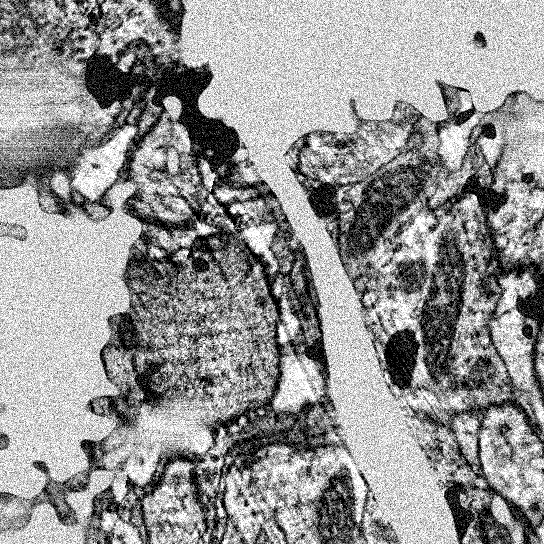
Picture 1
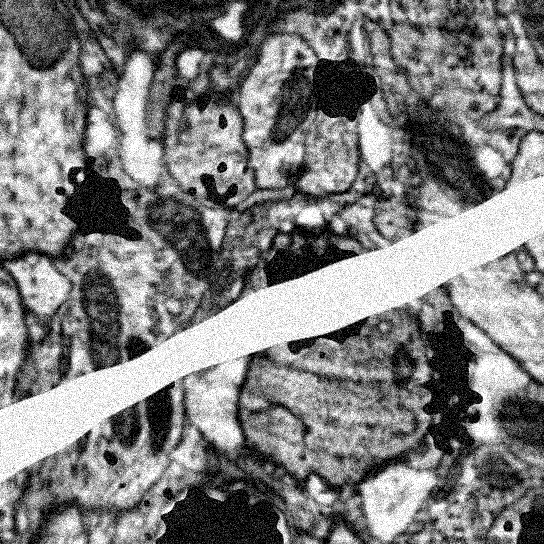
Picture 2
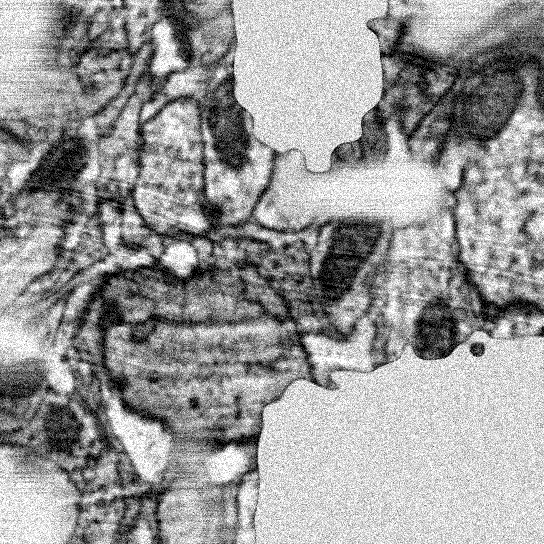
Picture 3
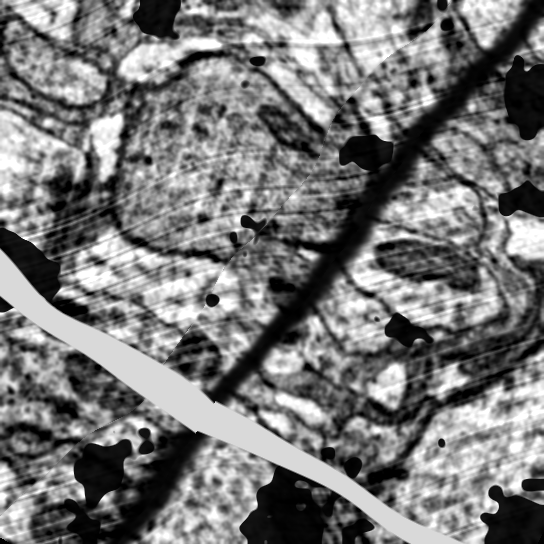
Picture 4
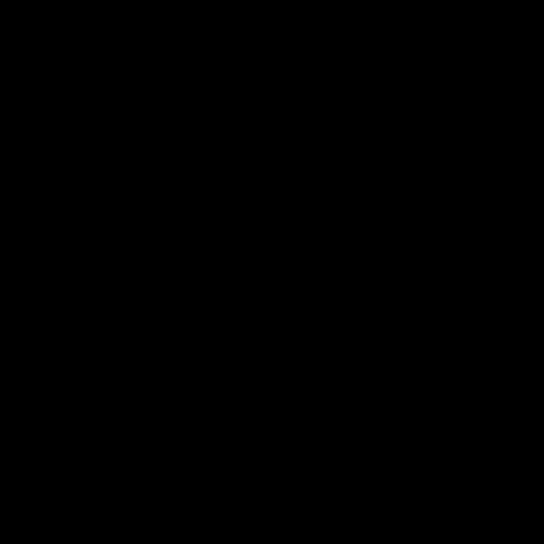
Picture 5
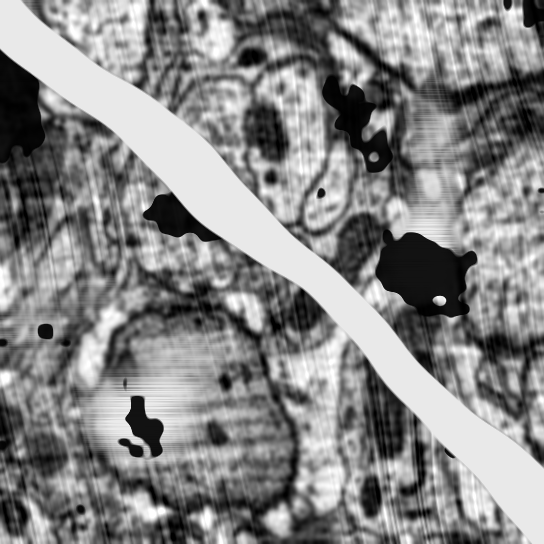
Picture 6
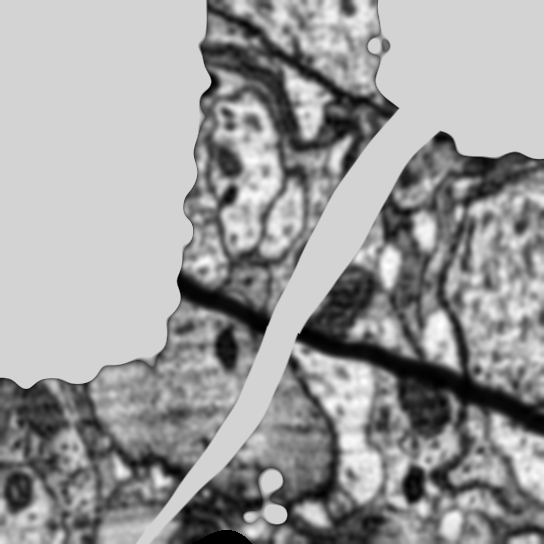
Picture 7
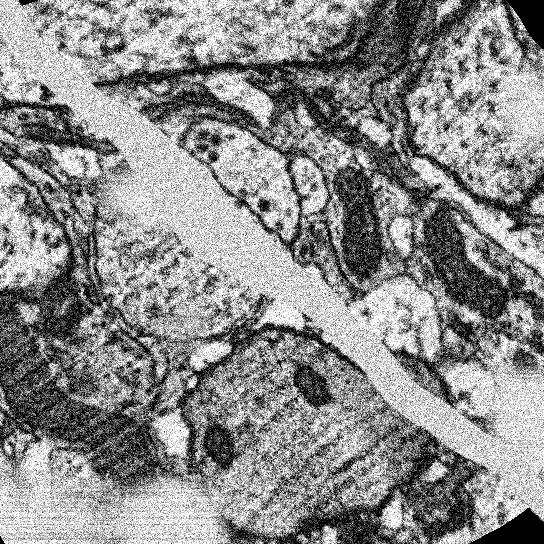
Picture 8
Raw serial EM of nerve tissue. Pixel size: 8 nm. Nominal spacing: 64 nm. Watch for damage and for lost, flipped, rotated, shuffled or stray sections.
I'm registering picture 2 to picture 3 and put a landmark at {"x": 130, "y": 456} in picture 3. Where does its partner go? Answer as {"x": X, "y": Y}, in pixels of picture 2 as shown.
{"x": 418, "y": 511}

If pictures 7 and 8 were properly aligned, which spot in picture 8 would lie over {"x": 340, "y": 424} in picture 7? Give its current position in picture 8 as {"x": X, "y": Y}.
{"x": 424, "y": 351}

